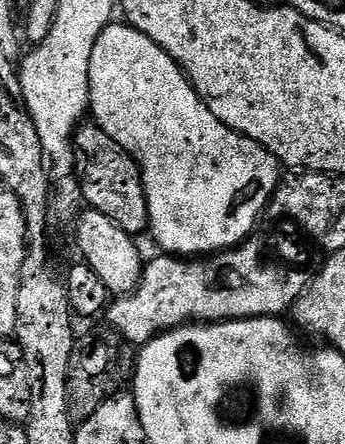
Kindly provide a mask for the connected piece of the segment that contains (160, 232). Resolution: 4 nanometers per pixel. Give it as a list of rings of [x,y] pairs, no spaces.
[[[117,22],[105,28],[105,31],[95,41],[95,49],[91,53],[89,111],[95,122],[109,136],[115,137],[115,141],[119,141],[121,148],[137,162],[137,168],[141,171],[141,180],[147,193],[151,236],[153,235],[154,241],[161,246],[162,252],[178,257],[209,257],[216,252],[227,251],[230,247],[240,247],[246,239],[254,234],[253,226],[256,225],[257,218],[266,214],[269,200],[272,199],[277,184],[283,178],[282,164],[278,163],[277,158],[254,139],[248,139],[247,136],[240,135],[235,129],[223,125],[223,121],[219,121],[219,117],[215,117],[215,113],[211,113],[211,109],[207,109],[205,101],[199,98],[197,90],[189,84],[189,78],[181,70],[181,66],[162,47],[155,45],[155,41],[151,41],[151,37],[139,33],[134,27],[128,26],[124,22]]]

